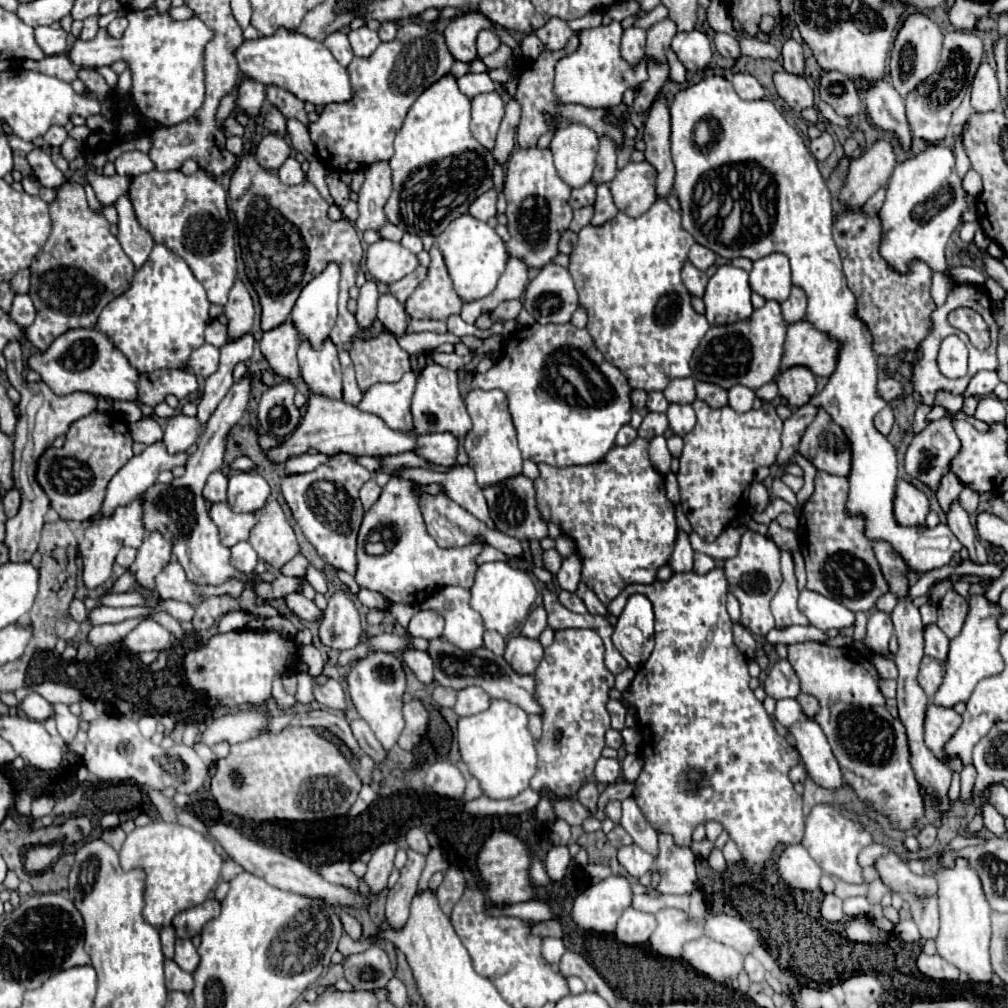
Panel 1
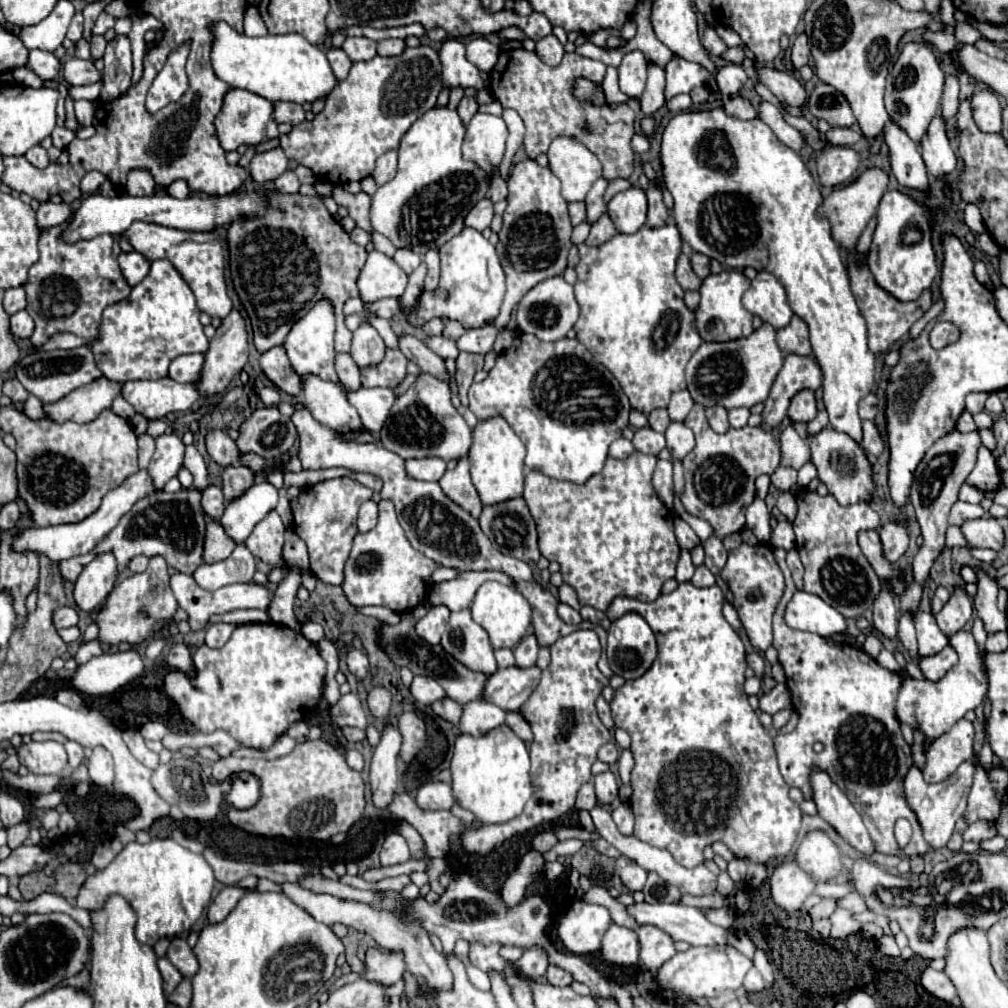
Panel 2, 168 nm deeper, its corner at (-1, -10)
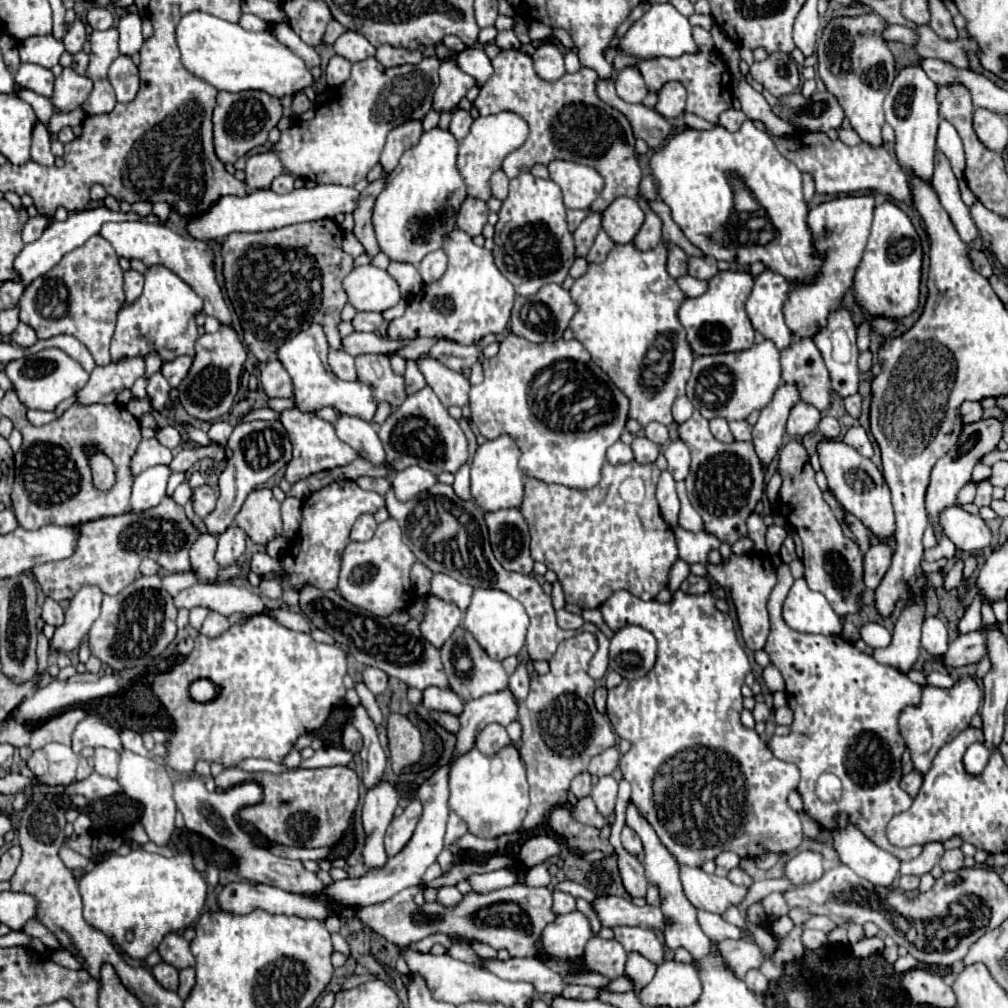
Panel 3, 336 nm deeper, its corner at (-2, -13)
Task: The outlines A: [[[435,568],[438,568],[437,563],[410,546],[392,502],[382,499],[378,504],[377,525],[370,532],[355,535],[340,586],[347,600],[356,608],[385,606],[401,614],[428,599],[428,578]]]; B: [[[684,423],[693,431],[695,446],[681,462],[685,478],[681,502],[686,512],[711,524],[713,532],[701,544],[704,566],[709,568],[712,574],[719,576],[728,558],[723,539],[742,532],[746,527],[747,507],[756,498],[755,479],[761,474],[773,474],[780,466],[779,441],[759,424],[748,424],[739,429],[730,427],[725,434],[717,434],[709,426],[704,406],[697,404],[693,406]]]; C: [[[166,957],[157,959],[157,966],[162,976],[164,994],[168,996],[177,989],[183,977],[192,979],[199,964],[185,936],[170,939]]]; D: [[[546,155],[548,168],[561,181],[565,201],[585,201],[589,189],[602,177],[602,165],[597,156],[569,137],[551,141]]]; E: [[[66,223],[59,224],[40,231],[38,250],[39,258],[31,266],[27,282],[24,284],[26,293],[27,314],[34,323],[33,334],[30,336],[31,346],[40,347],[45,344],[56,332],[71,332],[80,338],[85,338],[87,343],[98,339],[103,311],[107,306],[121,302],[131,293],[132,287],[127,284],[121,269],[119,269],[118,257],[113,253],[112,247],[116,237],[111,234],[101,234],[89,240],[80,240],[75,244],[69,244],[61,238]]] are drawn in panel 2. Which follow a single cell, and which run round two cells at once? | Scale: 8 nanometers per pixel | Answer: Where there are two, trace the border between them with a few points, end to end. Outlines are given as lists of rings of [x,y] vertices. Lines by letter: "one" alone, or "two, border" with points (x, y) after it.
A: one
B: one
C: two, border (166, 956), (174, 966), (184, 976)
D: one
E: one

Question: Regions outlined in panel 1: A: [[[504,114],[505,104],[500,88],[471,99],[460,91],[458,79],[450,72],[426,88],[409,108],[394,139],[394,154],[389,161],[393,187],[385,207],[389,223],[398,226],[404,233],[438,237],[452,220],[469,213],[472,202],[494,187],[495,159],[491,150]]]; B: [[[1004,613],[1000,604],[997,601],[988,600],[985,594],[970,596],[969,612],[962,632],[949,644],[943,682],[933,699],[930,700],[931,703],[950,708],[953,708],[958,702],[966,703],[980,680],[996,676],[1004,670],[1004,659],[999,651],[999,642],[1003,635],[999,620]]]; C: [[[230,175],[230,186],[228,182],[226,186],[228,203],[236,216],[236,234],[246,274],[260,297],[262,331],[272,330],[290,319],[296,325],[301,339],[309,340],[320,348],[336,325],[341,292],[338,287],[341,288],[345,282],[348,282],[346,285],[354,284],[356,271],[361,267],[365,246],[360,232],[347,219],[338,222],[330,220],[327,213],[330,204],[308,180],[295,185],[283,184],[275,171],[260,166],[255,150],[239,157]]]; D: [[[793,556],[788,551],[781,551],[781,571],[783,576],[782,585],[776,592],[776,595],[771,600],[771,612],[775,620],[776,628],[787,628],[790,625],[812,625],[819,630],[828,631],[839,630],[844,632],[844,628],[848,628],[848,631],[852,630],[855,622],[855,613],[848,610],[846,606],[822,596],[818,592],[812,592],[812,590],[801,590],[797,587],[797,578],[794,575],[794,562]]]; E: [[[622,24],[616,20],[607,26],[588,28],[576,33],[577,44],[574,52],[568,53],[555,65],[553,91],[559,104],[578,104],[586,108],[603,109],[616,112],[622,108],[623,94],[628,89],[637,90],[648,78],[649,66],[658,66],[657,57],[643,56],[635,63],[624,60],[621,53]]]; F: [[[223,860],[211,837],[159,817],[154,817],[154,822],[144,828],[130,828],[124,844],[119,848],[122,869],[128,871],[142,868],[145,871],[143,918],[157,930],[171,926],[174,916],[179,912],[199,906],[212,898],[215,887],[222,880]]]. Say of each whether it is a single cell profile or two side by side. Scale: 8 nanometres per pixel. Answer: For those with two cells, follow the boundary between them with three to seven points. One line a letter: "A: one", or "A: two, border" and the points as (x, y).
A: two, border (471, 99), (469, 130), (482, 145), (490, 150)
B: one
C: two, border (341, 284), (340, 268), (334, 261), (330, 261), (301, 288), (291, 307), (289, 318)
D: two, border (800, 591), (797, 605), (808, 623)
E: one
F: one

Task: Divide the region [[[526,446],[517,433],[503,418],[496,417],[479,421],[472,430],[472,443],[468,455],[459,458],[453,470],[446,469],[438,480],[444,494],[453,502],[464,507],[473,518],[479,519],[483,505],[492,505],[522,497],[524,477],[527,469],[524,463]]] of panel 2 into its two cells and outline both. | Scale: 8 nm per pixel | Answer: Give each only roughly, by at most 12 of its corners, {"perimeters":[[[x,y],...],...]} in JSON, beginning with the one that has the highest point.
{"perimeters":[[[503,418],[479,421],[469,449],[483,505],[522,497],[526,446]],[[468,455],[438,482],[447,497],[479,519],[483,504]]]}

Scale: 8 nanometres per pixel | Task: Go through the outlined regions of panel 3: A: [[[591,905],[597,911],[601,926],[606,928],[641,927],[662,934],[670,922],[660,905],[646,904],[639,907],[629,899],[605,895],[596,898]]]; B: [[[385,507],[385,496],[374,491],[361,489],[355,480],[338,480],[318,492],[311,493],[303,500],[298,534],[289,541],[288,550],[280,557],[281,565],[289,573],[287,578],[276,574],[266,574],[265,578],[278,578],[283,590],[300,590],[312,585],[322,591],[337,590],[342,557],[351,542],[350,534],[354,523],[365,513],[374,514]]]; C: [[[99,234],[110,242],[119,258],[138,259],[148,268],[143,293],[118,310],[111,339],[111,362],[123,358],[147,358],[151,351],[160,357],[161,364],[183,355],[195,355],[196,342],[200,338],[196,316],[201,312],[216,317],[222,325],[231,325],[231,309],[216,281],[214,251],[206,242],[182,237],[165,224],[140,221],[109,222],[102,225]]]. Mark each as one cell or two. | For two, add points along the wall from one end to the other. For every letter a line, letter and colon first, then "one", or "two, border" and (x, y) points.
A: one
B: one
C: two, border (148, 268), (152, 264), (160, 263), (175, 272), (202, 300), (202, 311)

